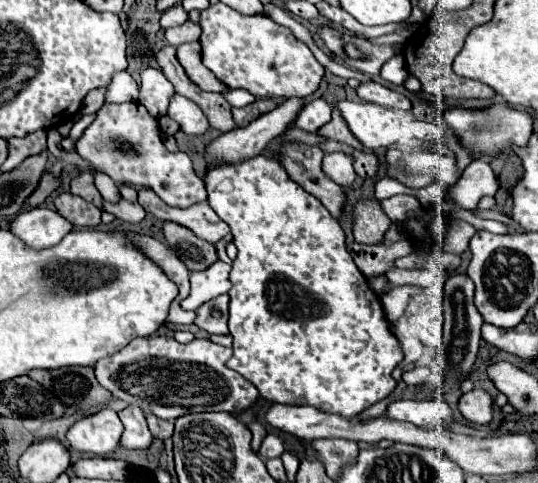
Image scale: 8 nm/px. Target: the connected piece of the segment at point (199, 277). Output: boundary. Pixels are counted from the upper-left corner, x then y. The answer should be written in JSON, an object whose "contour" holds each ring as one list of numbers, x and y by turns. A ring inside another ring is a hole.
{"contour":[[216,260,214,266,208,266,206,270,190,272,190,286,192,288,190,288,188,298,180,306,184,310,196,310,204,302,228,292,230,290,228,272,230,272,230,264,224,264,222,260]]}

